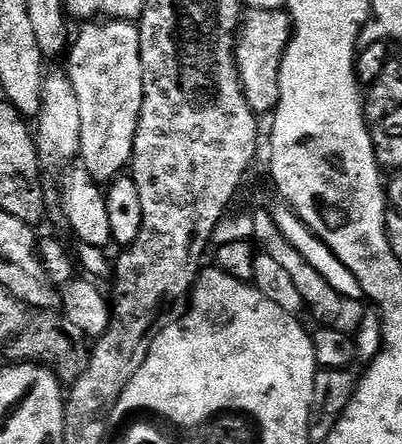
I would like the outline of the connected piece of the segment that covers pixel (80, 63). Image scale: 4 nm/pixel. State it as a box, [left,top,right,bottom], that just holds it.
[67,19,143,183]

